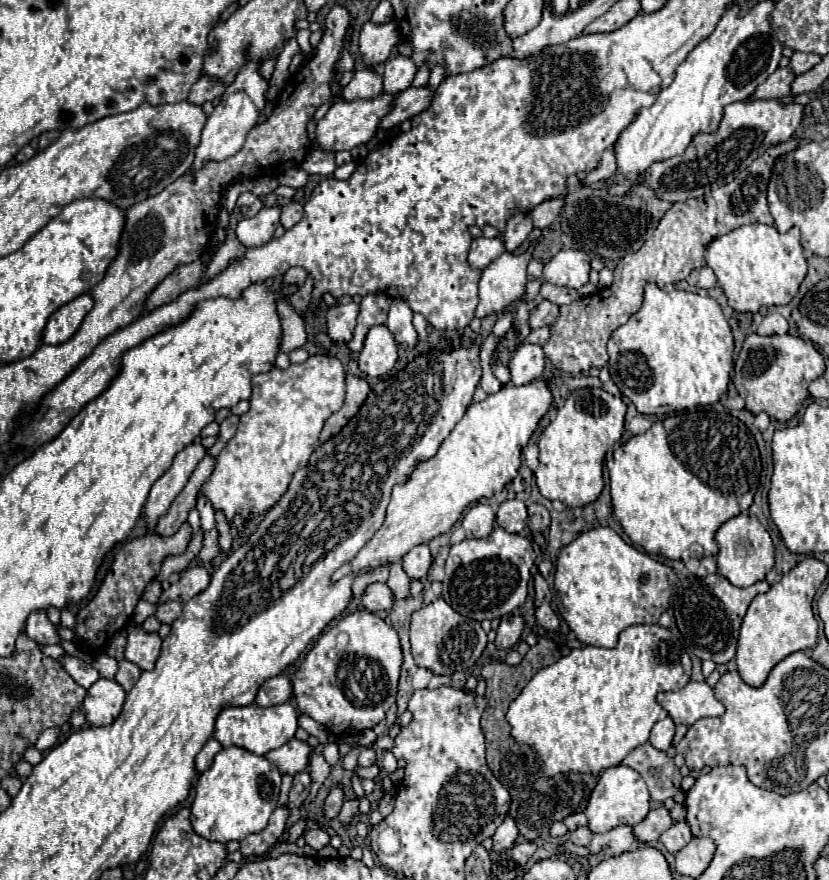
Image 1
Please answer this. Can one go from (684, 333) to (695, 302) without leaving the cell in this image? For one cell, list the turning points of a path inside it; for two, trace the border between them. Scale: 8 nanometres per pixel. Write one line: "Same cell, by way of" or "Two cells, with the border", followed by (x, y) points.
Same cell, by way of (701, 315)

